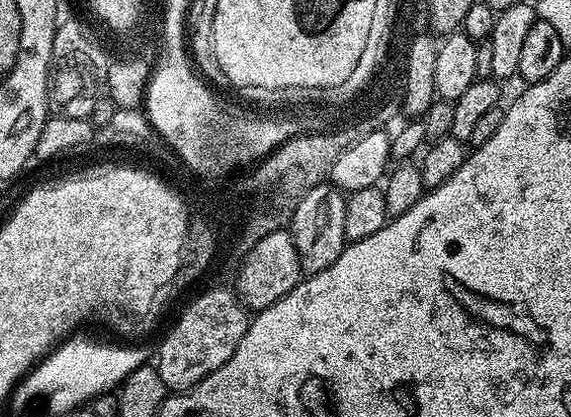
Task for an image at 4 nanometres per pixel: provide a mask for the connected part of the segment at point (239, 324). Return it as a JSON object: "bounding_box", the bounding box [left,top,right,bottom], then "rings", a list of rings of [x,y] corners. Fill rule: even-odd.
{"bounding_box":[154,286,249,392],"rings":[[[216,286],[213,290],[208,290],[205,294],[198,295],[181,312],[180,319],[173,324],[172,331],[165,336],[164,343],[160,346],[160,359],[157,360],[156,358],[154,365],[156,371],[162,376],[162,384],[166,384],[169,391],[172,392],[191,390],[203,378],[210,376],[210,372],[222,368],[222,364],[226,364],[226,360],[230,360],[230,356],[234,356],[242,336],[248,331],[249,321],[249,311],[244,303],[240,301],[235,289],[228,288],[228,290],[223,290],[222,287]]]}

